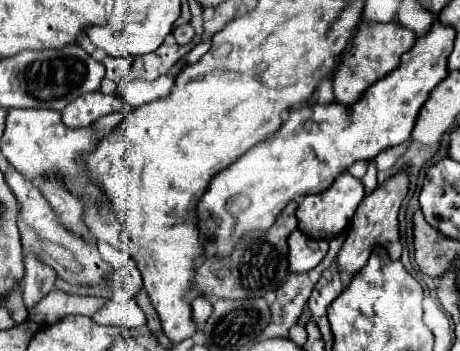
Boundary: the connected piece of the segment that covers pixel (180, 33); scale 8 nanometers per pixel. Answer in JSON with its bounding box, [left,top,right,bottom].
[170,24,194,44]

